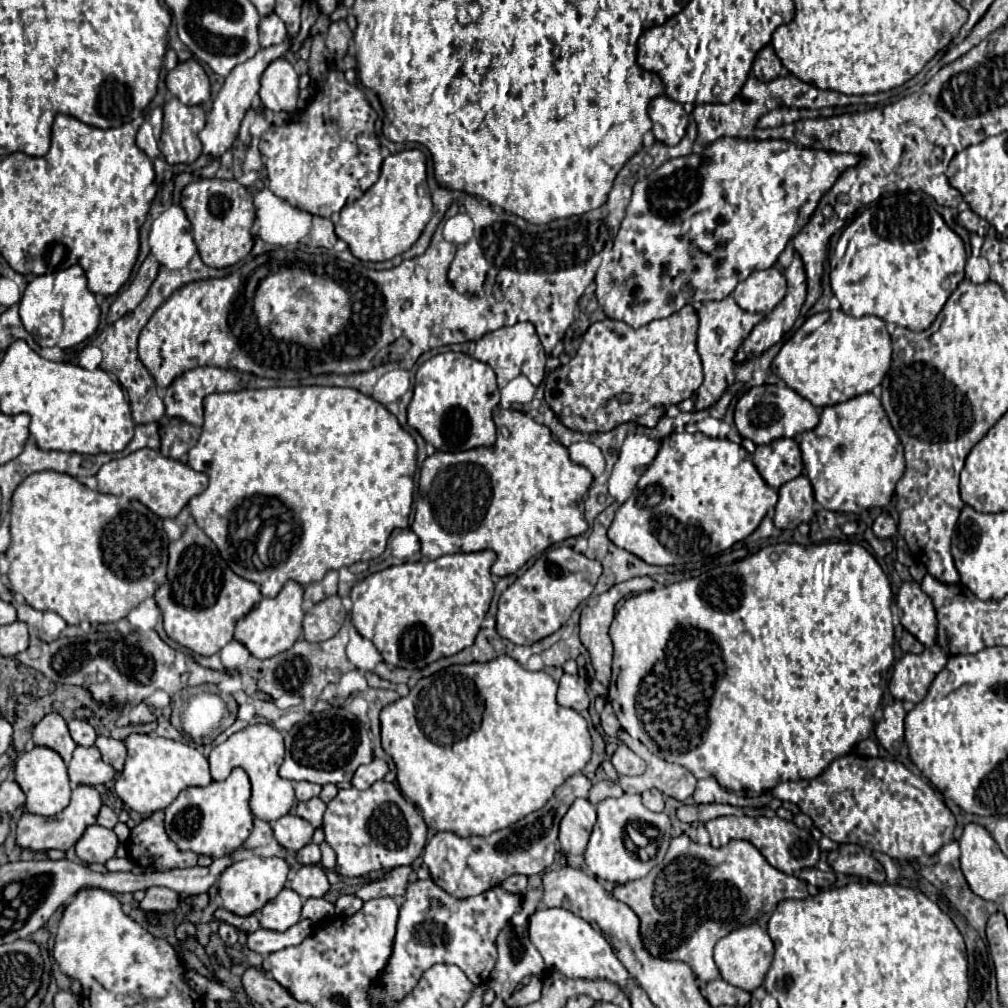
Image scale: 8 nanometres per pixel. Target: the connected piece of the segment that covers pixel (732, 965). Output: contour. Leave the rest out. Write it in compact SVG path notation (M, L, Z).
M751 923L751 925L745 925L745 927L739 927L739 929L731 931L729 935L725 935L723 939L717 941L715 963L721 971L721 977L727 983L731 983L735 987L741 987L741 989L751 993L763 983L765 973L771 967L773 953L775 953L775 947L773 947L773 941L767 935L767 931L763 927L759 927L757 923Z

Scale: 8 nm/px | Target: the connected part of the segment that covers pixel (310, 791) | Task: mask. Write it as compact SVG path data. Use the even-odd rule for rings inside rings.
M297 781L293 787L295 787L297 801L307 801L307 799L321 793L321 785L315 785L315 783L309 783L309 781Z

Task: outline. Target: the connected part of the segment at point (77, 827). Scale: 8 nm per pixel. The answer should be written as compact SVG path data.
M77 785L71 795L71 803L53 817L41 817L33 813L23 813L17 821L17 843L21 847L33 849L33 851L45 851L45 849L63 849L67 851L77 843L77 839L83 835L85 827L93 825L97 821L97 813L101 809L101 797L95 787L91 785Z

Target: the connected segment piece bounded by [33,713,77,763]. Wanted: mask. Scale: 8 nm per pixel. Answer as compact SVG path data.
M59 713L45 715L33 729L33 741L35 745L45 745L55 749L65 763L69 763L71 753L75 751L75 741L69 735L67 721Z

